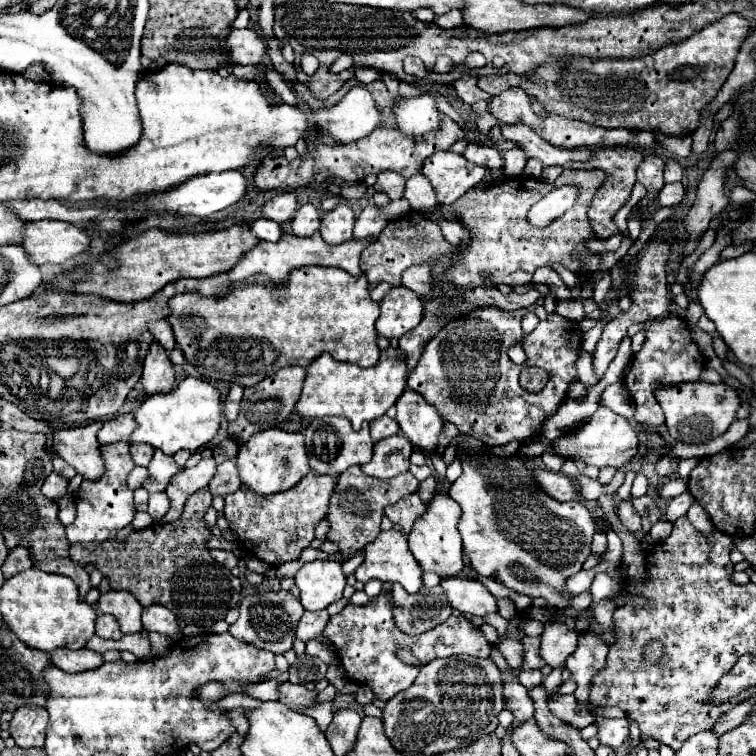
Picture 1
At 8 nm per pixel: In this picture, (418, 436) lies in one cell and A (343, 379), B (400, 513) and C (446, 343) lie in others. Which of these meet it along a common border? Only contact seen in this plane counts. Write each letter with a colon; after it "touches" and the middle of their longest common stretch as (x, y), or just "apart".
A: touches (400, 395)
B: apart
C: touches (427, 401)

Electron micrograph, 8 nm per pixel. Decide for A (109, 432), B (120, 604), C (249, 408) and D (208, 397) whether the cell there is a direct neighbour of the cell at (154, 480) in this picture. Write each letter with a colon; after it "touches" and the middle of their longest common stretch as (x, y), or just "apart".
A: apart
B: apart
C: apart
D: touches (163, 452)

